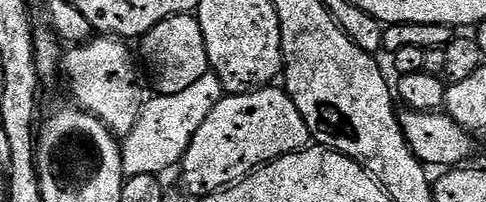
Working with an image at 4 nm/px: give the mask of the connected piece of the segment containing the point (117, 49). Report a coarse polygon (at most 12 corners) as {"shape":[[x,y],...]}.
{"shape":[[96,36],[63,55],[77,107],[111,134],[146,101],[129,43]]}

